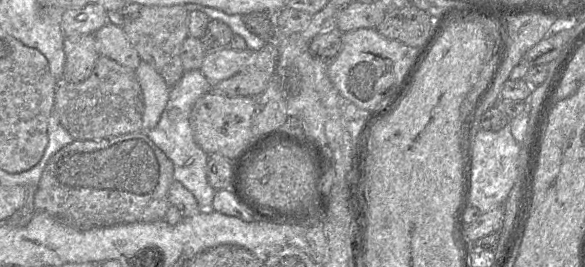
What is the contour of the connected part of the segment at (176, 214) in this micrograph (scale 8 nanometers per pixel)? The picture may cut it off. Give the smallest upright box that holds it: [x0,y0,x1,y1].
[164,180,201,225]

